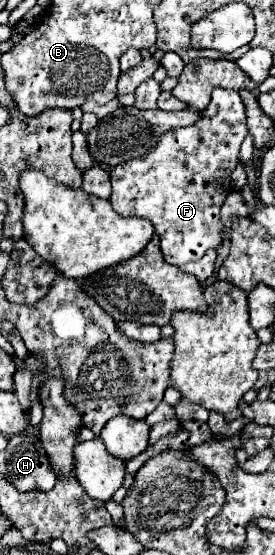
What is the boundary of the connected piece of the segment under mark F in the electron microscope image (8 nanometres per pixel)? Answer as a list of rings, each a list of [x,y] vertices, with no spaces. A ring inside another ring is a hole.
[[[216,88],[196,124],[170,130],[144,156],[130,158],[110,172],[112,208],[122,216],[150,220],[160,236],[160,250],[168,264],[182,266],[202,258],[224,240],[220,208],[228,192],[232,192],[230,174],[238,164],[240,144],[246,134],[246,110],[240,94]]]

